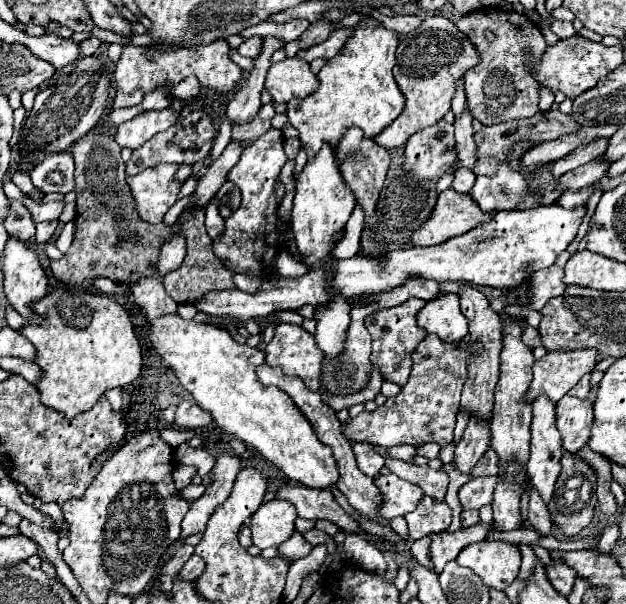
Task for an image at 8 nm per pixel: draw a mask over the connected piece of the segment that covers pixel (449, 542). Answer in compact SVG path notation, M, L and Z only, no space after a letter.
M483 506L479 510L479 524L471 526L471 528L463 528L459 532L441 532L437 536L433 536L433 544L431 544L431 558L433 558L433 564L435 564L435 570L441 572L443 566L449 562L449 560L455 560L457 554L473 544L473 542L481 542L485 540L491 524L493 524L493 510L491 506Z

